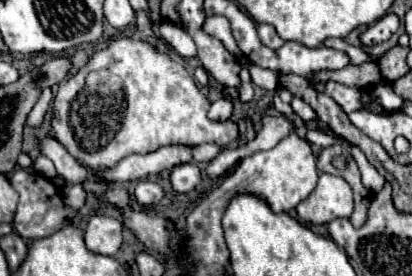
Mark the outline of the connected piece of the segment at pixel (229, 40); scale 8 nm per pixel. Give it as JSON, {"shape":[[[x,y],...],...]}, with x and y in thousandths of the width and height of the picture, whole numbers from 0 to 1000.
{"shape":[[[510,58],[510,65],[500,65],[500,80],[495,80],[495,94],[490,94],[490,101],[495,101],[495,116],[500,116],[500,123],[510,123],[510,130],[529,138],[558,196],[568,196],[573,210],[587,210],[587,188],[583,188],[583,174],[578,174],[578,159],[573,159],[573,145],[563,138],[558,80],[553,80],[544,58]]]}

